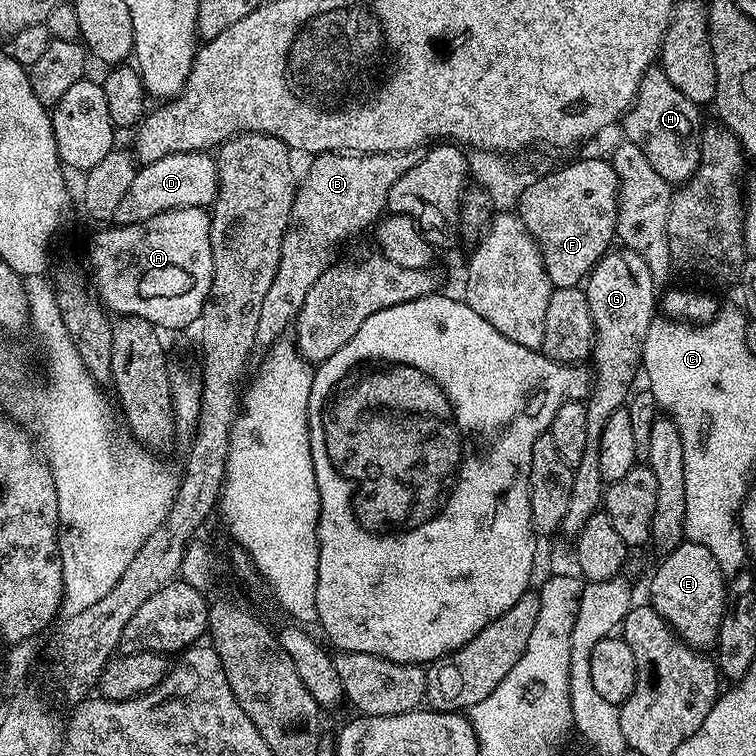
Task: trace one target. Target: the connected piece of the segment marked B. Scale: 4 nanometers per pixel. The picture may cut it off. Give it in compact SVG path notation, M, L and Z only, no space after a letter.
M419 147L413 148L410 152L358 152L355 154L351 152L322 152L311 157L312 165L309 166L308 173L305 176L303 173L302 179L299 181L296 189L296 197L292 203L292 220L288 223L288 229L282 238L282 254L278 262L278 274L274 274L274 282L270 282L270 291L266 293L266 298L262 298L262 314L258 314L257 345L263 346L265 344L265 346L271 346L287 333L284 332L287 328L289 331L290 325L295 321L296 316L300 312L300 307L306 298L306 294L310 294L310 286L314 286L314 282L318 282L318 278L330 267L330 259L328 260L328 258L332 254L332 247L335 244L342 243L343 240L350 239L351 236L356 235L363 228L371 229L376 221L385 215L386 209L388 208L388 195L390 194L390 190L394 190L394 182L398 182L398 178L402 178L402 174L406 174L406 170L410 170L410 166L418 163L423 158L424 153L425 149Z

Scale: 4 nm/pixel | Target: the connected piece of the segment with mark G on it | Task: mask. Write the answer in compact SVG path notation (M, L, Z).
M613 247L592 267L583 285L584 297L590 306L590 318L596 331L590 353L592 390L586 401L586 454L574 466L570 503L566 505L563 535L575 538L601 507L606 487L598 467L600 435L614 410L625 407L633 391L632 379L642 364L646 333L658 316L658 285L652 279L650 266L632 248Z

